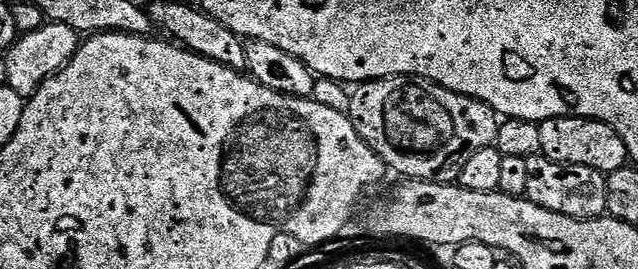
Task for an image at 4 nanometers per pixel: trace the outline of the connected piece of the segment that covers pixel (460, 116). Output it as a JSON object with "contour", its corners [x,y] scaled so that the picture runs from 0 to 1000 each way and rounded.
{"contour":[[[616,283],[607,297],[580,297],[574,312],[566,316],[566,323],[560,331],[560,342],[553,368],[550,368],[549,398],[545,405],[549,450],[558,468],[558,498],[564,498],[564,513],[571,513],[574,539],[577,539],[577,546],[580,546],[583,561],[597,587],[599,606],[605,613],[613,643],[625,639],[627,651],[636,654],[630,662],[635,662],[638,673],[666,677],[669,684],[696,684],[716,673],[724,651],[727,617],[734,617],[734,602],[741,580],[752,572],[752,558],[765,558],[779,539],[784,435],[771,394],[765,394],[759,379],[752,379],[738,357],[715,349],[696,320],[679,312],[674,297],[665,297],[646,283]]]}

